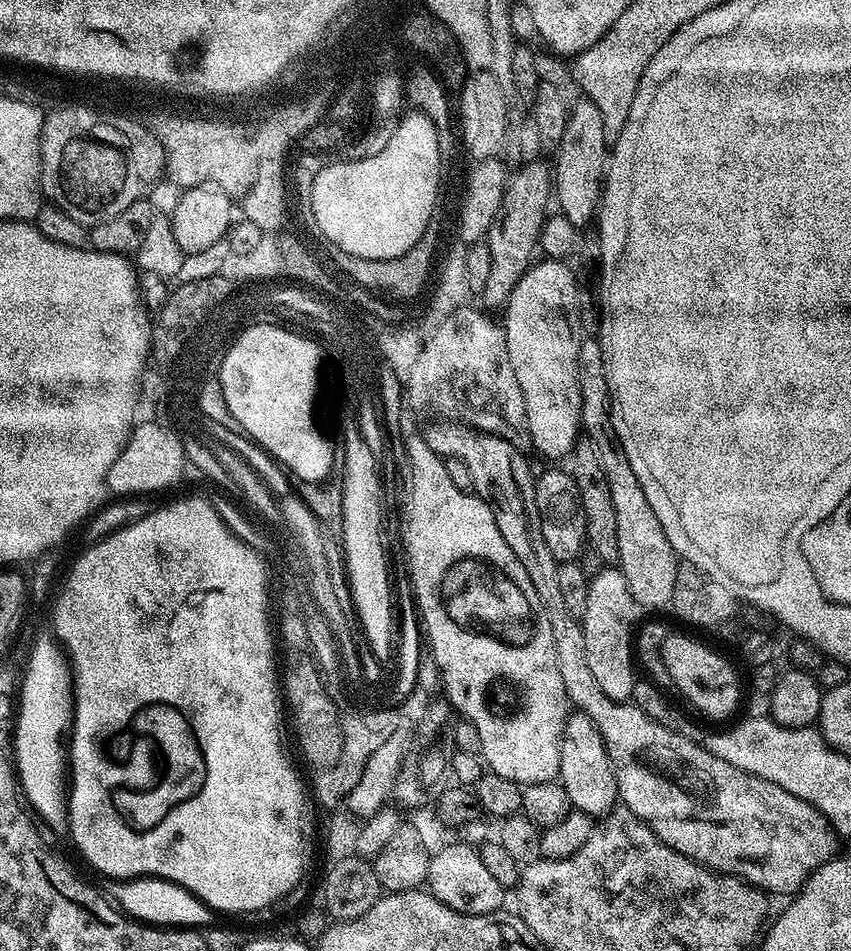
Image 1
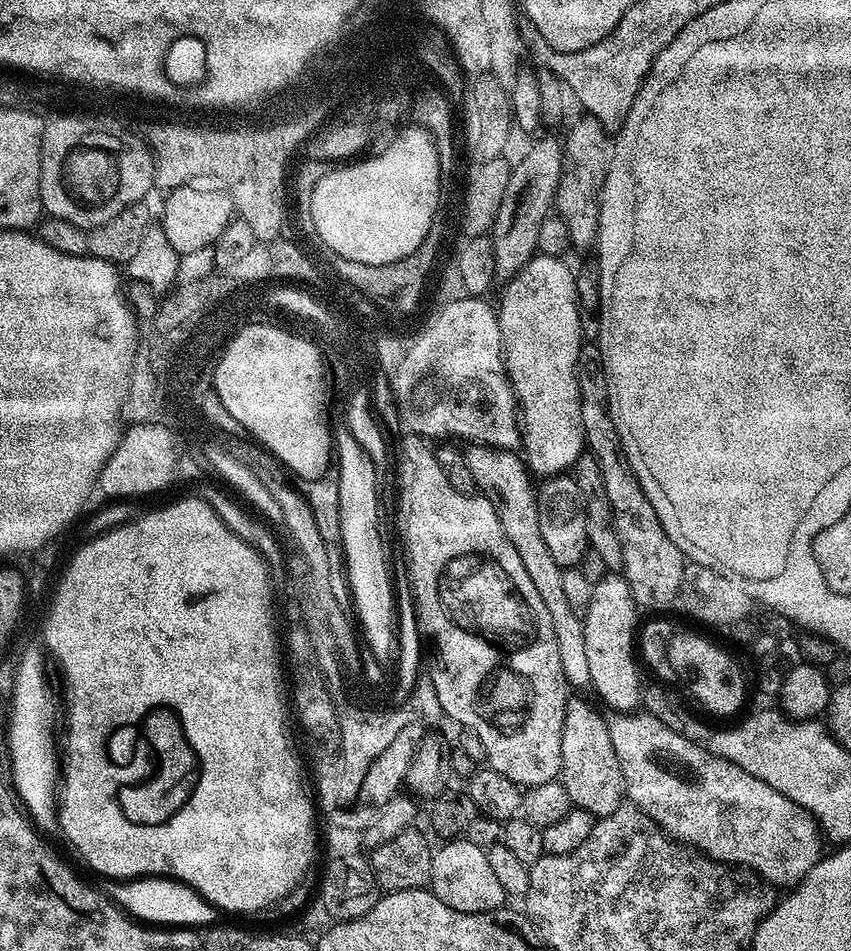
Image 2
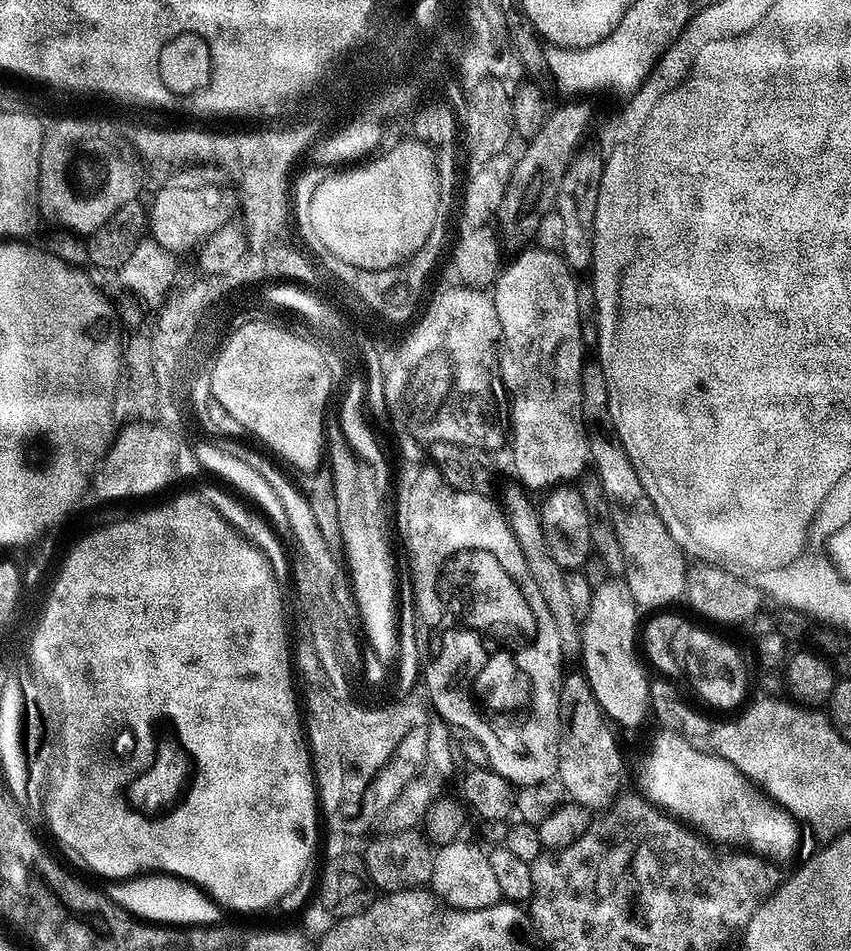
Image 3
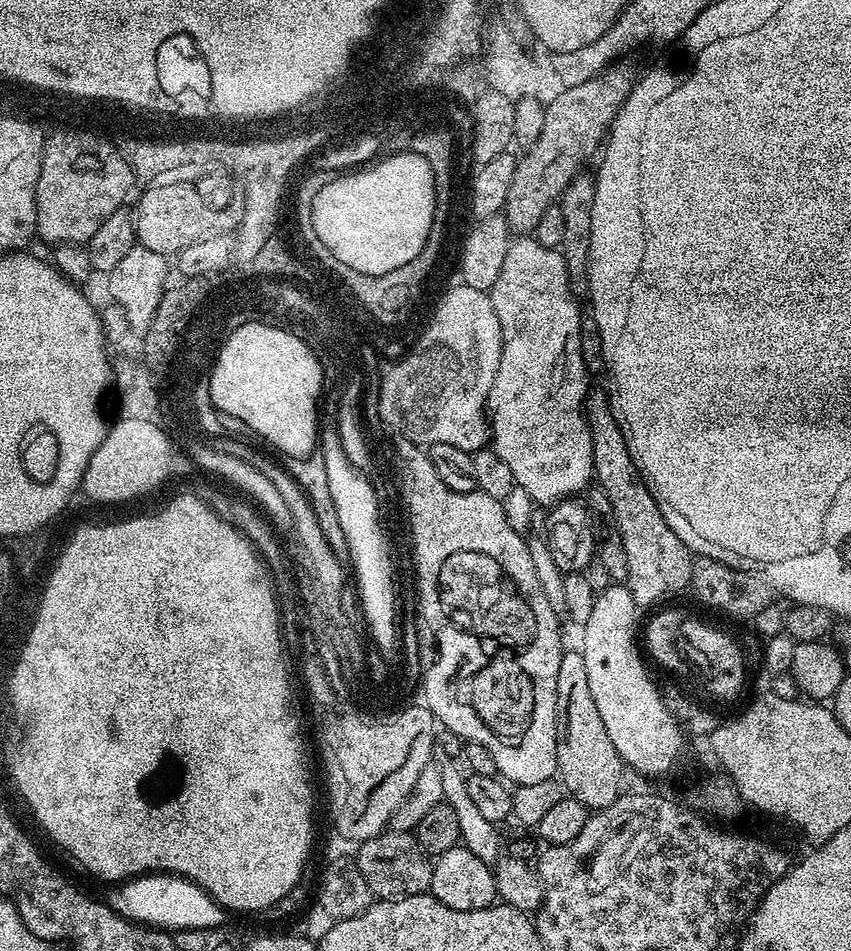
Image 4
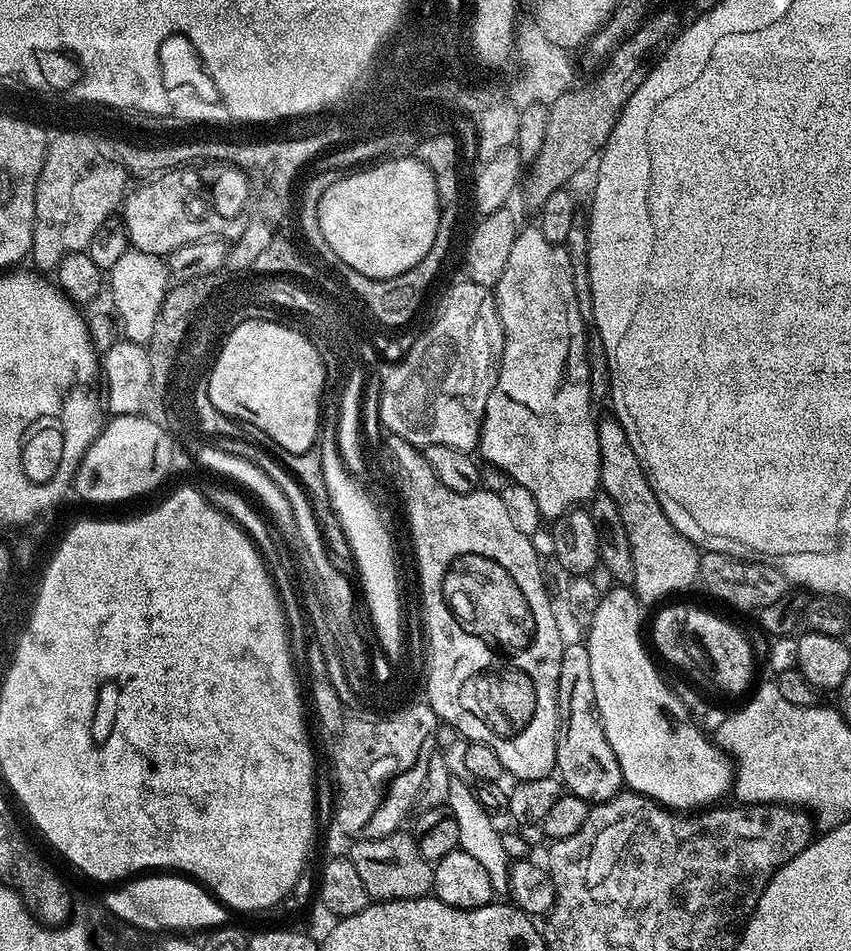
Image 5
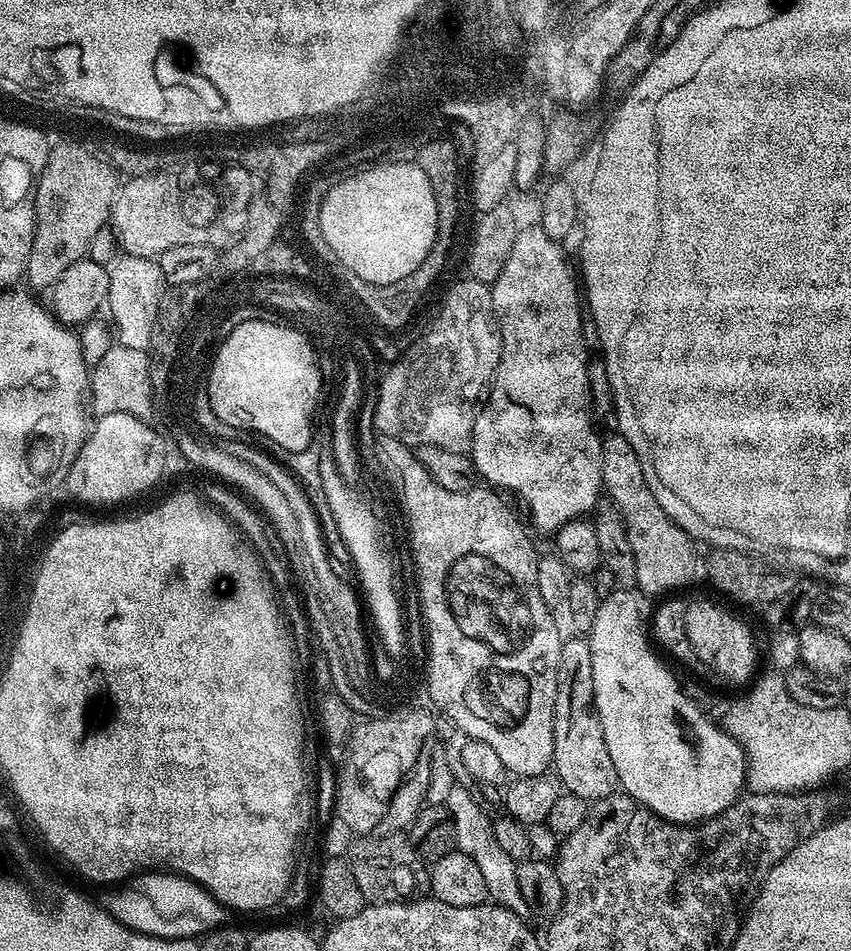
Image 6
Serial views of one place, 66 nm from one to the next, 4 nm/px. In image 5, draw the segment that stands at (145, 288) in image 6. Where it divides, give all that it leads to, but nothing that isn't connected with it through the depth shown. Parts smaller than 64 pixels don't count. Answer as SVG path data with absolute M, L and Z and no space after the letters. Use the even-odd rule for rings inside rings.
M129 250L110 269L110 289L113 292L115 315L124 327L123 339L147 345L154 331L154 322L162 310L164 297L170 289L170 277L165 257Z

